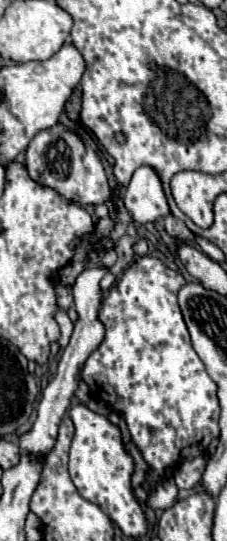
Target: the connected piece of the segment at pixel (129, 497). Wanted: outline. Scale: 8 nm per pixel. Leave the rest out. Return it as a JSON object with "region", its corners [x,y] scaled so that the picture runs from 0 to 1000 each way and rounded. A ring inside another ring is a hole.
{"region":[[[335,745],[308,756],[308,774],[335,789],[308,823],[308,882],[344,911],[458,945],[485,945],[493,956],[573,956],[573,948],[599,945],[599,922],[573,900],[590,856],[537,823],[529,793],[493,786],[458,767],[396,760],[361,745]]]}

